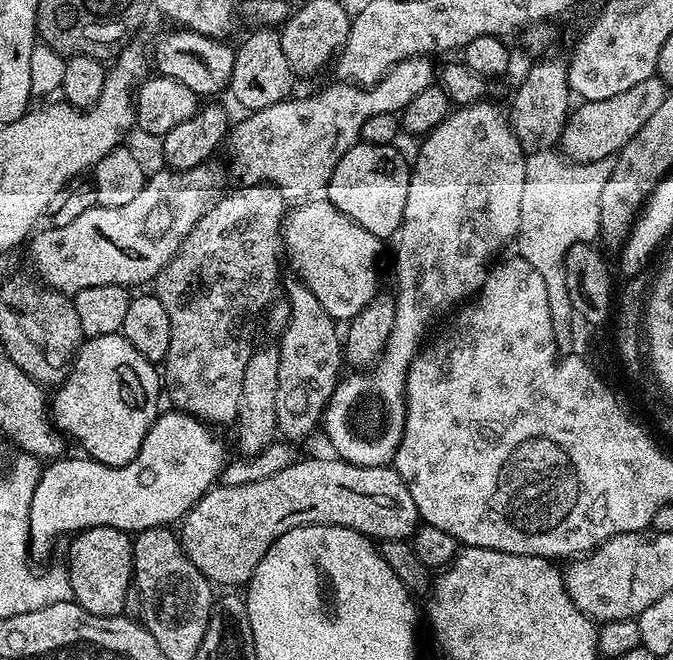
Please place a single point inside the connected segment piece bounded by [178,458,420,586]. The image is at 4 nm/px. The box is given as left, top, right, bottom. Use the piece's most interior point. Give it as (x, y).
(225, 533)

